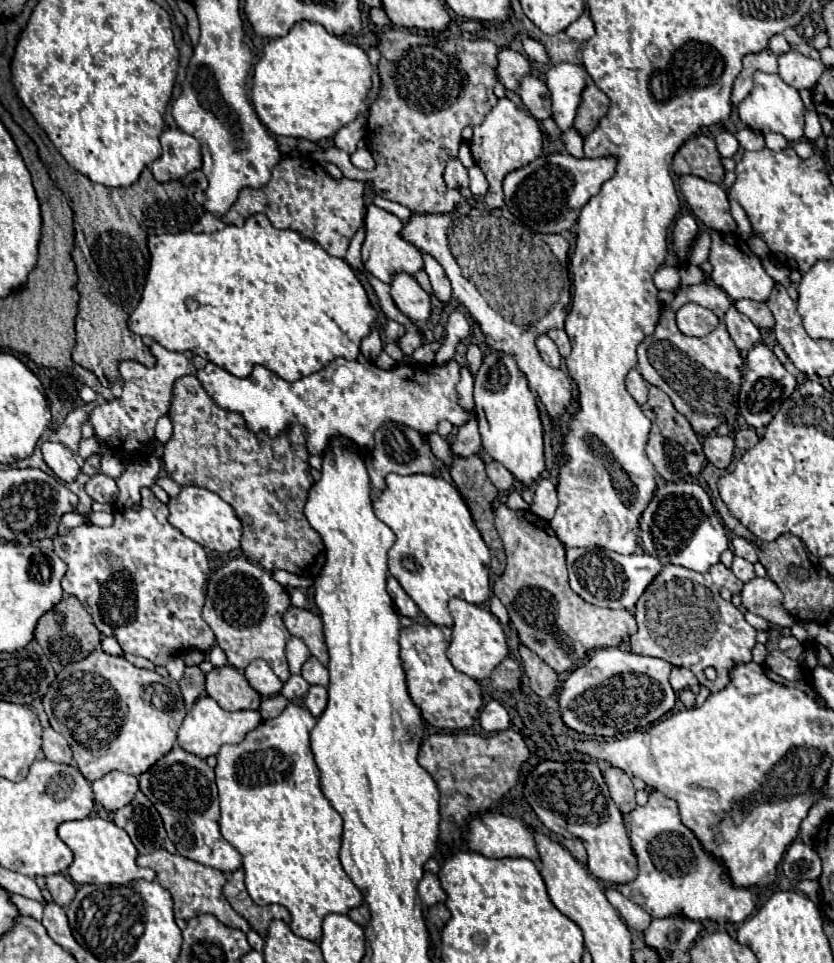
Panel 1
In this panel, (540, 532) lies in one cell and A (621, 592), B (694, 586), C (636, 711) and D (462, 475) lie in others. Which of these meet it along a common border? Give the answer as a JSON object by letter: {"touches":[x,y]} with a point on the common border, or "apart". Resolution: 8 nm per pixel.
{"A":{"touches":[581,596]},"B":{"touches":[635,623]},"C":{"touches":[588,654]},"D":{"touches":[501,542]}}

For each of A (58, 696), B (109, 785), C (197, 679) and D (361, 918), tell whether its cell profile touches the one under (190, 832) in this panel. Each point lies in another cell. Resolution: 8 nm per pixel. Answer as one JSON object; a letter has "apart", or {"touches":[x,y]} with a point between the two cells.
{"A":{"touches":[156,761]},"B":{"touches":[138,783]},"C":"apart","D":"apart"}

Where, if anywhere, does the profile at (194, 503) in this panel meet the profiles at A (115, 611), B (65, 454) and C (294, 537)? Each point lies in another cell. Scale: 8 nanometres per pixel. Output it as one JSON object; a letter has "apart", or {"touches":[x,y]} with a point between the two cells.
{"A":{"touches":[183,533]},"B":"apart","C":{"touches":[223,501]}}

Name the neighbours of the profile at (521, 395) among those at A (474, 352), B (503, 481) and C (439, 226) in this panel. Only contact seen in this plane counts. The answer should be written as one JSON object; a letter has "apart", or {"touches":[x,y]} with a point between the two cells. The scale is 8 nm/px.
{"A":{"touches":[480,365]},"B":{"touches":[506,468]},"C":{"touches":[518,368]}}

